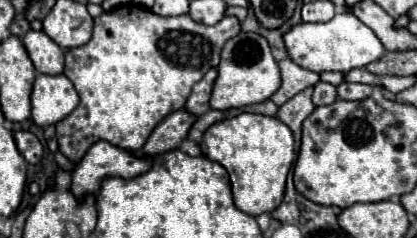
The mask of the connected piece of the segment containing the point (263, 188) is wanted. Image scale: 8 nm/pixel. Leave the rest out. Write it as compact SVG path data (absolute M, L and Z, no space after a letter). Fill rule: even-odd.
M243 112L231 120L213 124L201 142L201 150L209 160L219 162L231 178L235 206L251 216L273 212L285 192L285 180L295 160L295 142L291 130L275 116Z

